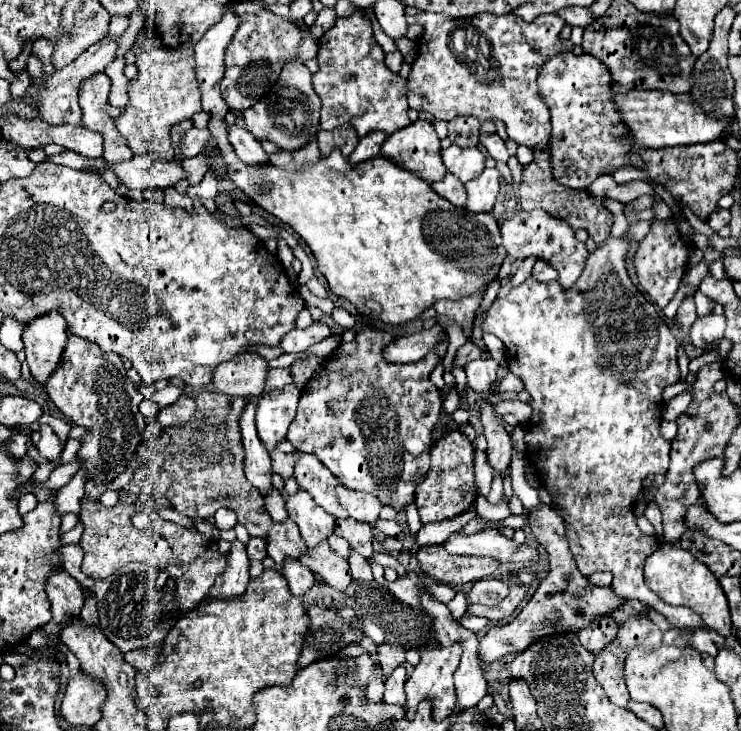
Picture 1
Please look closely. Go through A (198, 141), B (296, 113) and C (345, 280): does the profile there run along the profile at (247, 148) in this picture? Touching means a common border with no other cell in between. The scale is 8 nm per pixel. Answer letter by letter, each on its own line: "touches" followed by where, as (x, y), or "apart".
A: apart
B: touches (251, 133)
C: touches (235, 150)

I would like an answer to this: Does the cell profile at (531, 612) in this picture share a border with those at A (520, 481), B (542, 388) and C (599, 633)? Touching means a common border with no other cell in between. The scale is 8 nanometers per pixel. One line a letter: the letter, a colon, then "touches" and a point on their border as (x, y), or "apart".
A: touches (534, 506)
B: touches (569, 547)
C: touches (594, 621)

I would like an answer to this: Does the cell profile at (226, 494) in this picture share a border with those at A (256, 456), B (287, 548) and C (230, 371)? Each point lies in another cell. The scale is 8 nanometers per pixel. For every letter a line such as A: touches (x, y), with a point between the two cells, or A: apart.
A: touches (240, 430)
B: touches (268, 531)
C: touches (228, 394)

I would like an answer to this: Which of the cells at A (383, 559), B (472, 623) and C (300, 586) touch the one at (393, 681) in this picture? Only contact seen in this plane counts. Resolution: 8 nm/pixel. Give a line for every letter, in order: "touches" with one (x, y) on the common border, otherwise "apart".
A: apart
B: apart
C: apart

